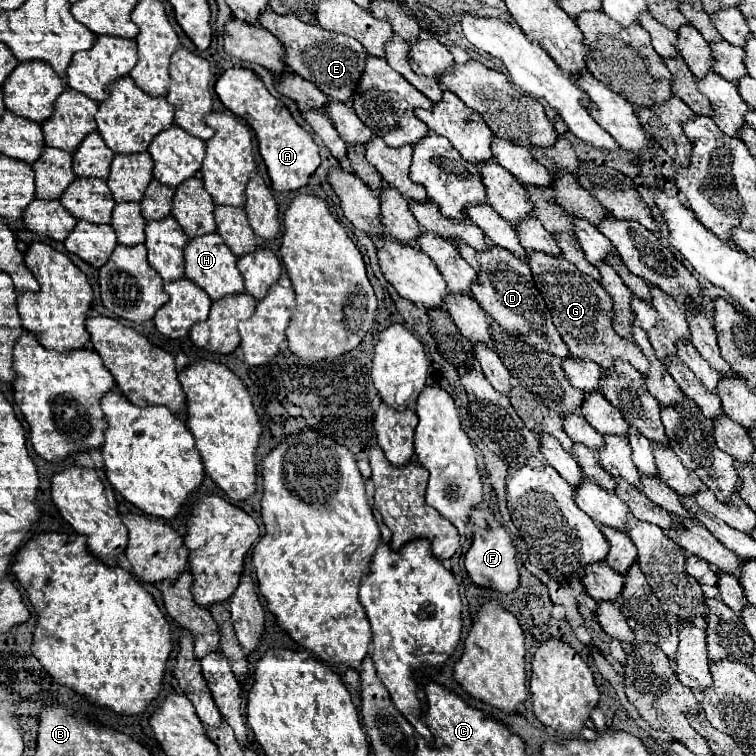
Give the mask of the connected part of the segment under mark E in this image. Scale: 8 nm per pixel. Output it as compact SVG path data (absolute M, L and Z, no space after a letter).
M264 10L258 16L258 22L262 28L272 32L282 42L286 68L290 68L298 76L310 80L314 86L318 86L320 92L324 92L332 100L340 100L340 102L352 100L352 92L358 84L358 76L362 74L364 60L368 56L364 46L358 40L354 40L346 34L324 30L316 24L302 22L294 14L280 16L272 10Z

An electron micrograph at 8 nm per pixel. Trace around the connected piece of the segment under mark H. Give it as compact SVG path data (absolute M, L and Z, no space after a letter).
M218 232L190 240L188 246L184 248L184 258L186 258L186 278L190 278L194 284L198 284L210 296L210 300L216 302L226 296L244 292L244 280L242 280L240 270L236 268L238 258L230 252L230 248L224 244L224 240L220 238Z

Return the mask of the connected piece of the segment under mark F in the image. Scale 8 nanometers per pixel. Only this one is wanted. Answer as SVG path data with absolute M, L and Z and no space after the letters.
M474 528L474 542L466 554L466 570L472 582L480 588L496 590L500 594L510 594L518 590L520 574L516 568L516 550L512 546L508 532L504 528L488 528L488 530Z

